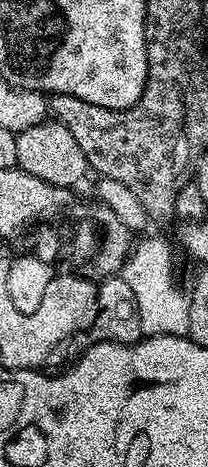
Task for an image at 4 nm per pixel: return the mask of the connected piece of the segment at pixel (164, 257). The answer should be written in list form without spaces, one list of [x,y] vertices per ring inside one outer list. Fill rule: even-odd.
[[[146,238],[131,249],[120,276],[133,289],[138,303],[139,320],[145,337],[178,335],[185,337],[189,330],[190,296],[176,286],[174,258],[169,244],[160,238]]]

